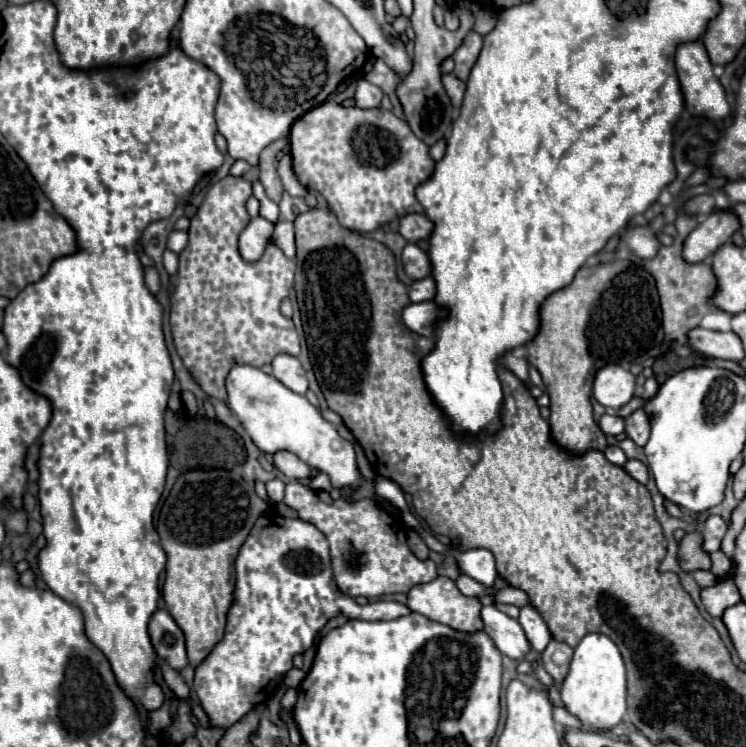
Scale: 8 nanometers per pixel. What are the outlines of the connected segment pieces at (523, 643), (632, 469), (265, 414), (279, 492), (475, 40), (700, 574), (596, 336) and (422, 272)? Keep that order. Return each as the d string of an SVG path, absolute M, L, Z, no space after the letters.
M495 605L481 607L481 619L485 625L483 631L495 641L503 655L511 659L523 659L531 651L531 645L517 619L501 613Z
M627 460L625 470L641 484L646 485L649 480L648 468L639 460Z
M233 365L227 379L227 407L245 427L253 443L263 453L291 451L309 467L319 469L331 477L335 489L357 487L361 483L361 473L357 469L355 451L349 441L345 441L337 429L323 419L321 411L313 407L305 395L293 393L273 375L263 373L253 365Z
M281 479L267 481L267 497L271 505L279 505L283 501L283 489L285 489L285 483Z
M477 33L477 37L465 37L463 43L457 47L457 51L453 53L453 61L455 61L455 69L453 75L461 81L467 81L469 71L473 67L473 63L477 61L477 55L481 51L483 45L483 37Z
M695 571L693 577L695 577L695 581L697 581L697 585L699 585L701 589L703 589L703 587L711 587L711 585L717 583L717 577L715 577L711 571Z
M629 259L583 267L571 285L551 293L541 303L539 321L539 331L525 349L527 361L541 373L551 399L551 439L571 455L605 451L607 441L591 409L593 375L609 363L629 365L663 343L661 307L653 277Z
M407 243L407 247L403 249L403 267L411 279L423 279L431 275L429 255L415 243Z

